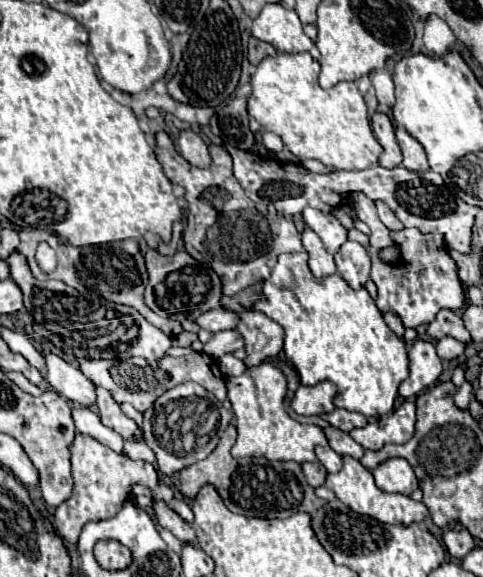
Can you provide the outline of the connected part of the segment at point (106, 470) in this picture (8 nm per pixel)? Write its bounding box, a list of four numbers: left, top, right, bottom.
[54,436,158,542]

